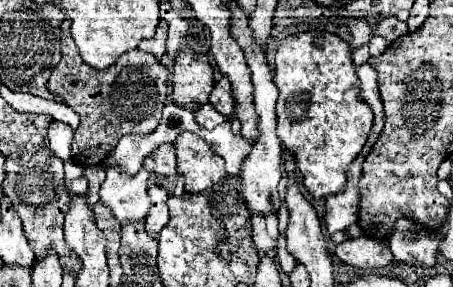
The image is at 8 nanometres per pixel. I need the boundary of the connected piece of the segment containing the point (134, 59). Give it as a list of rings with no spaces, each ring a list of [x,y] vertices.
[[[69,18],[61,24],[61,54],[63,58],[49,78],[49,90],[63,96],[63,102],[81,118],[73,140],[73,158],[79,164],[101,164],[121,136],[149,134],[157,128],[167,96],[167,70],[157,58],[141,50],[129,50],[107,70],[95,70],[77,54]]]

